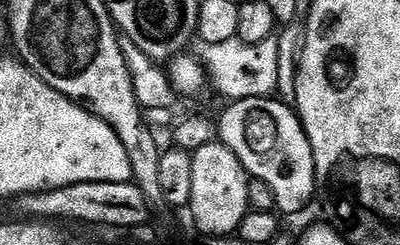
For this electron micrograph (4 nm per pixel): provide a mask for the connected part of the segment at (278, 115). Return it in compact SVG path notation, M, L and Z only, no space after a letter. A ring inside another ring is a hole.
M278 98L256 99L245 106L234 106L231 112L217 121L217 131L220 133L221 143L231 148L240 158L240 162L254 180L264 182L273 192L276 208L283 217L298 216L314 200L314 191L318 188L318 172L320 166L314 160L314 151L310 145L308 134L304 130L301 119L293 107L281 104Z

